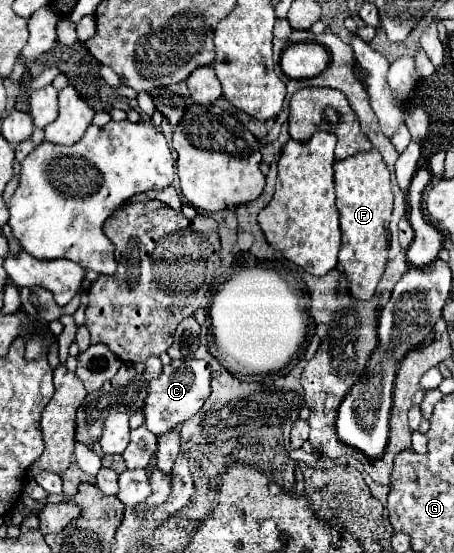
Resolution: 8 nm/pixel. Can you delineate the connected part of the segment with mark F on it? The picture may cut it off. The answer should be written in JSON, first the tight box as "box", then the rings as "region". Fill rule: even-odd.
{"box":[334,149,392,301],"region":[[[376,149],[366,153],[356,153],[348,159],[334,163],[334,181],[336,181],[336,207],[340,213],[340,231],[342,231],[342,247],[338,253],[338,263],[344,267],[344,273],[350,283],[350,293],[358,301],[368,301],[378,281],[382,279],[384,265],[388,259],[388,221],[392,215],[392,185],[390,185],[390,171],[384,165],[384,159]]]}

